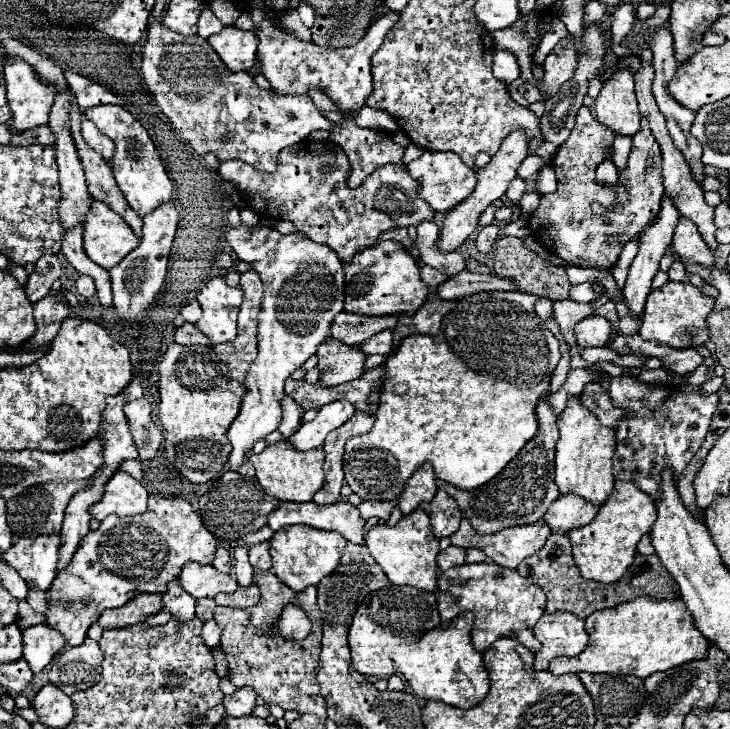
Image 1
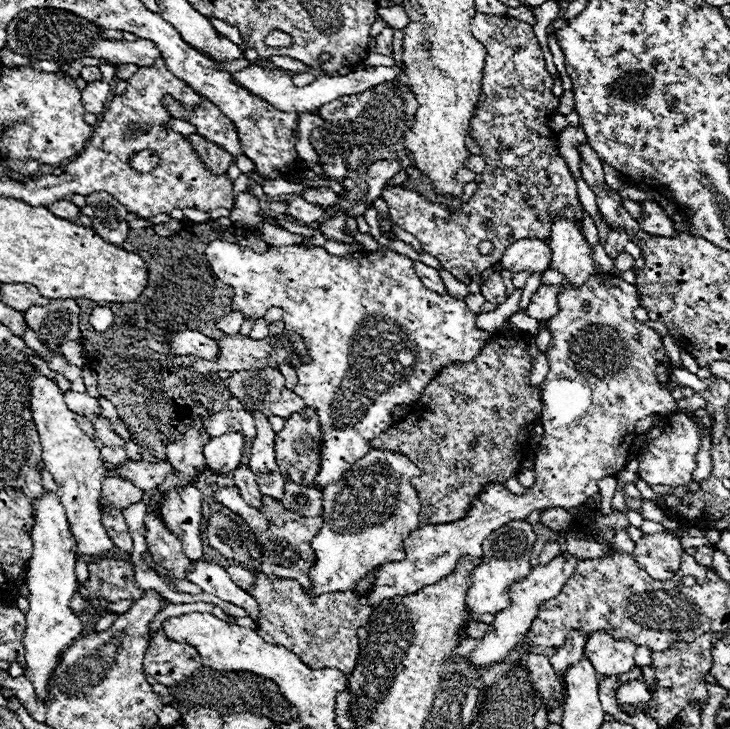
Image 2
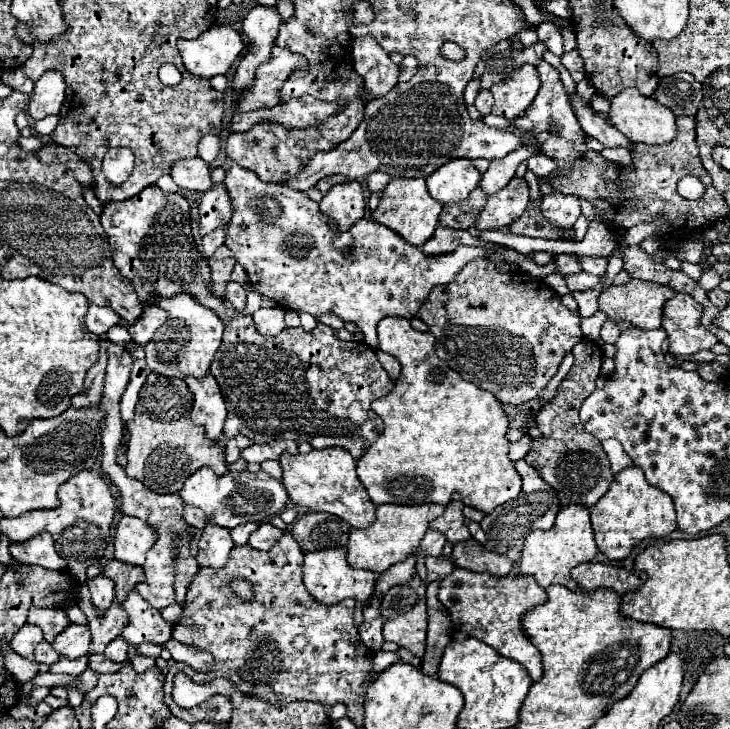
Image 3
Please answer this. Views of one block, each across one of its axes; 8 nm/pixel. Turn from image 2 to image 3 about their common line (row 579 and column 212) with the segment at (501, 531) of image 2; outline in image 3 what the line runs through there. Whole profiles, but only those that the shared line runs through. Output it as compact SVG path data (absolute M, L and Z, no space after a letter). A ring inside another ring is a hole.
M249 463L249 472L226 472L224 476L216 476L210 468L204 466L186 478L180 490L180 498L184 500L184 504L202 508L206 522L218 524L222 528L236 528L248 522L266 522L284 508L288 492L278 480L266 476L264 472L258 472L260 469L259 464Z

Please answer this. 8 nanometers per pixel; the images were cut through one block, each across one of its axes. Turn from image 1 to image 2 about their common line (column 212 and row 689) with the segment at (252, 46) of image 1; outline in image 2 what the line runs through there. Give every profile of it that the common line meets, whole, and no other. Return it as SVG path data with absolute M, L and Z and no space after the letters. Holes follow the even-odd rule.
M44 494L34 502L36 508L36 524L30 532L34 542L34 552L28 564L26 584L28 584L28 602L30 608L26 612L28 628L24 636L26 648L26 672L24 676L32 680L36 696L48 704L48 680L58 666L64 650L82 634L82 622L70 610L70 600L76 592L76 540L70 532L66 512L56 494Z

